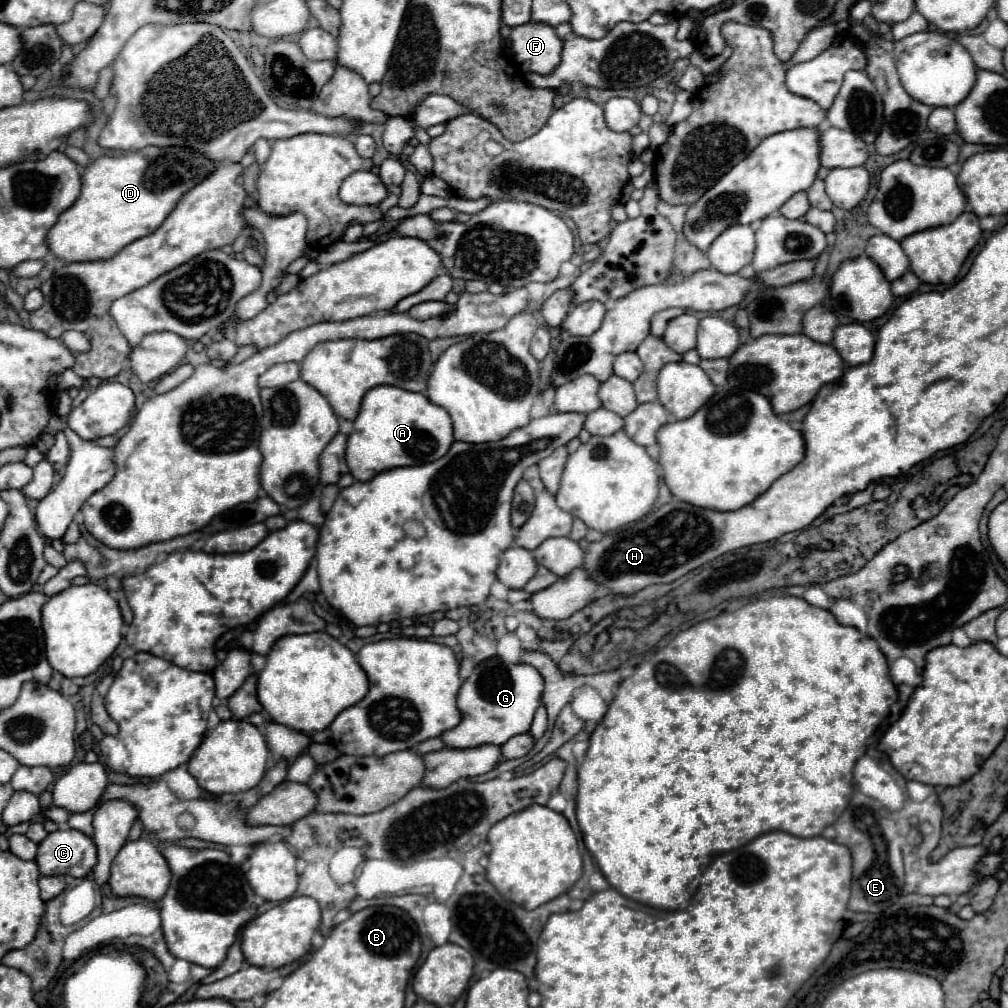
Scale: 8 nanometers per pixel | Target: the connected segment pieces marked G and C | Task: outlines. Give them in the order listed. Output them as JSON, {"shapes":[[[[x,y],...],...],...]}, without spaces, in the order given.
{"shapes":[[[[489,658],[471,672],[457,696],[457,706],[463,714],[461,722],[441,734],[449,748],[475,748],[481,744],[505,744],[509,738],[529,730],[535,710],[541,704],[545,680],[529,664],[503,664],[499,658]]],[[[79,830],[51,832],[37,850],[37,866],[43,876],[87,876],[97,864],[95,842]]]]}

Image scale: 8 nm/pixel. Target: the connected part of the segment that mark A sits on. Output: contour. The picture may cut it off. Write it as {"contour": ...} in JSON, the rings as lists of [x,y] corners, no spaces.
{"contour":[[[375,386],[363,398],[347,440],[347,466],[355,480],[371,480],[379,472],[435,462],[447,454],[453,438],[451,418],[445,408],[429,402],[425,394],[407,392],[395,386]]]}

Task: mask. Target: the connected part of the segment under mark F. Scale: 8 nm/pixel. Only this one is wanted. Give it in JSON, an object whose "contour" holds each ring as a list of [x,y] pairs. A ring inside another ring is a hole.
{"contour":[[[527,22],[511,30],[515,62],[523,72],[535,72],[547,76],[561,60],[563,40],[555,34],[555,28],[545,22]]]}

